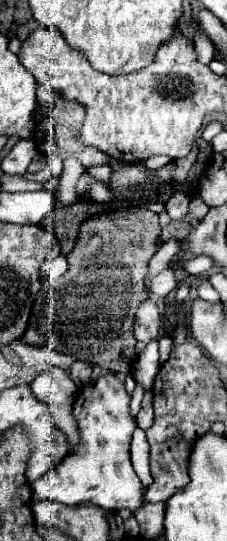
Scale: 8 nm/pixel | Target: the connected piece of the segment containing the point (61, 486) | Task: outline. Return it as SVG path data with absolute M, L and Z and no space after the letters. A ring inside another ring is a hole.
M115 375L99 377L81 391L73 411L83 435L83 447L79 447L77 453L69 453L67 459L59 463L59 467L53 467L47 475L31 483L33 501L53 499L67 505L95 503L107 511L129 509L131 513L139 509L143 499L143 485L133 471L129 455L131 437L137 427L129 403L131 395Z

